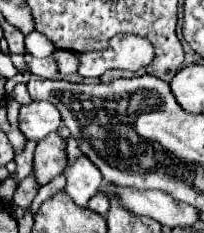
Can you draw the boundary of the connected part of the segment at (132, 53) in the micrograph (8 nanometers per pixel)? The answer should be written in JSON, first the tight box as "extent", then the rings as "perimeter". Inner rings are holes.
{"extent":[77,33,154,78],"perimeter":[[[120,33],[105,50],[79,56],[77,74],[83,78],[99,78],[109,70],[143,70],[153,61],[154,48],[149,40],[137,34]]]}

